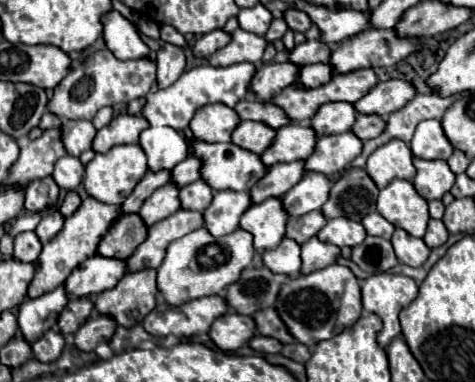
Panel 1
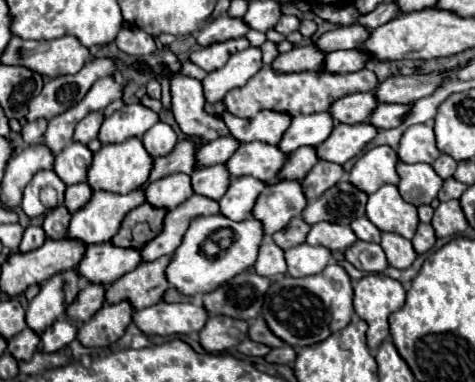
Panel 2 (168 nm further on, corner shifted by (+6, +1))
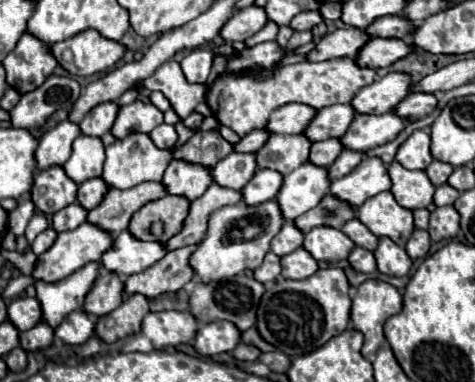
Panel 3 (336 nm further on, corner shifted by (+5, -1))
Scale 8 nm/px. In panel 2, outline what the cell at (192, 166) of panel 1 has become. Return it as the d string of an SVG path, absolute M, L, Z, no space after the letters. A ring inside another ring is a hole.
M231 136L201 144L201 150L197 150L197 168L223 164L237 150L237 146L239 146L239 142Z

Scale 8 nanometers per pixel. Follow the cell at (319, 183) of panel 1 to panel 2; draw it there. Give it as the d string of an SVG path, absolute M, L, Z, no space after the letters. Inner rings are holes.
M319 160L309 170L309 174L301 180L301 188L303 188L303 194L305 194L307 200L315 200L325 190L329 190L331 186L335 186L341 178L343 178L343 168L339 164Z

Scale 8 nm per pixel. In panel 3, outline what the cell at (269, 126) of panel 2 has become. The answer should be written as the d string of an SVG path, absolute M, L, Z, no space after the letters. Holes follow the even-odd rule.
M286 104L272 112L266 130L272 134L300 134L306 130L316 112L318 110L308 104Z

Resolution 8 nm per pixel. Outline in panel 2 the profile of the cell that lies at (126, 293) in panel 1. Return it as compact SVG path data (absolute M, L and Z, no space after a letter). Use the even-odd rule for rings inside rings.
M161 256L155 262L139 264L135 270L127 272L111 286L107 286L105 290L107 304L117 304L127 300L133 306L133 310L157 304L169 286L165 280L167 264L169 256Z

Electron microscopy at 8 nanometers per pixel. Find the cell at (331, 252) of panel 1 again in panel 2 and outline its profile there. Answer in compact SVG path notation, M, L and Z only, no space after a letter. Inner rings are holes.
M303 242L285 250L285 260L291 276L311 276L319 274L331 262L331 252L325 246L309 246Z

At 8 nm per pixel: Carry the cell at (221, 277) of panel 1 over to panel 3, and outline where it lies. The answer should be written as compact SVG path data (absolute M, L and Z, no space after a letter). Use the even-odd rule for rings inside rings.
M268 200L266 204L258 204L254 208L250 208L248 204L220 208L210 218L206 238L198 244L196 252L190 256L190 266L194 268L194 274L202 282L212 282L236 276L244 270L258 268L266 252L270 250L270 240L280 232L284 222L286 220L282 220L278 200Z

